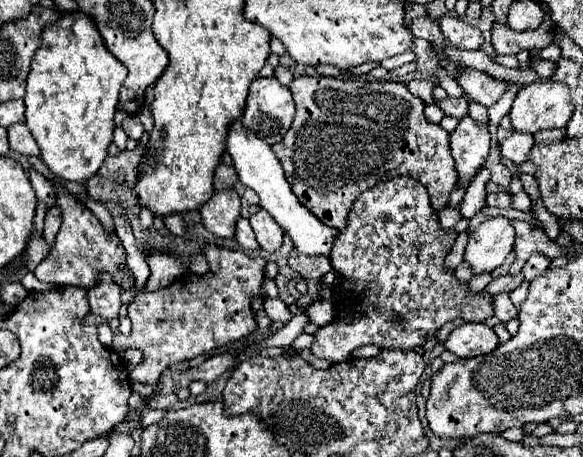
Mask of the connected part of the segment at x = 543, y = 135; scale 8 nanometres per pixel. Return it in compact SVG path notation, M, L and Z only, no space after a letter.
M551 129L547 131L540 131L534 135L535 144L549 144L560 141L566 137L566 129Z

